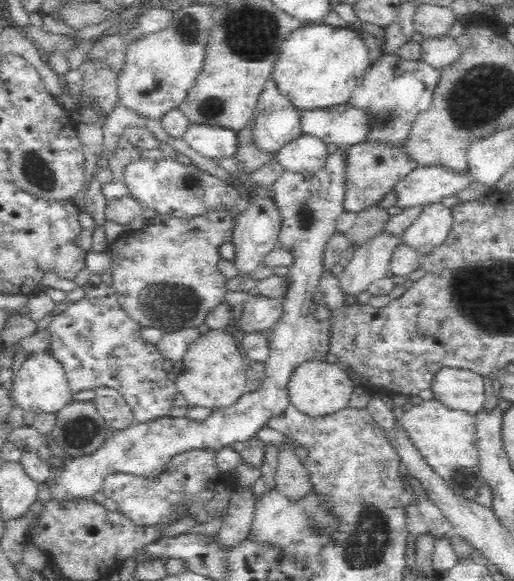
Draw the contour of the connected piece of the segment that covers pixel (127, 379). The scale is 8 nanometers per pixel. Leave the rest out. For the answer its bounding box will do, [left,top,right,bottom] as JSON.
[45,275,177,423]

